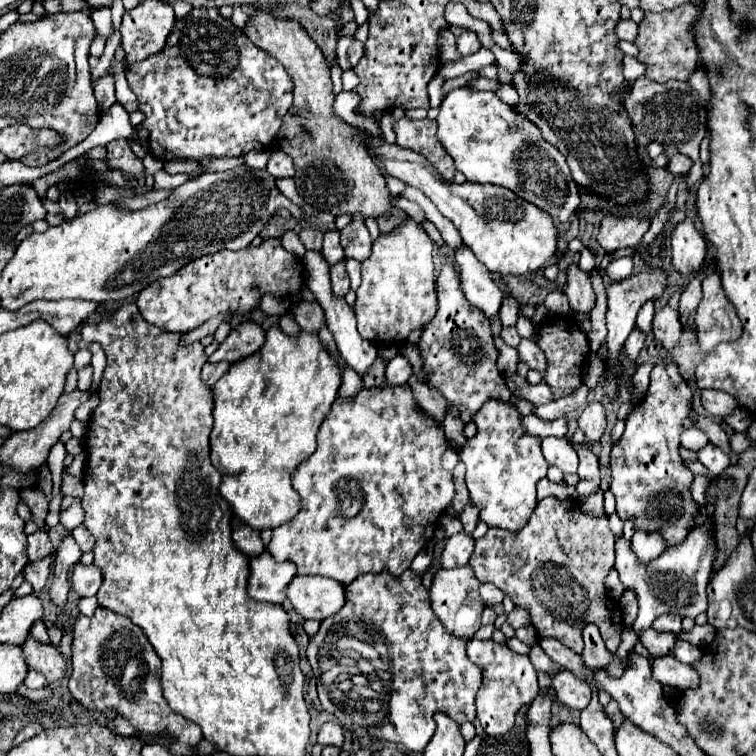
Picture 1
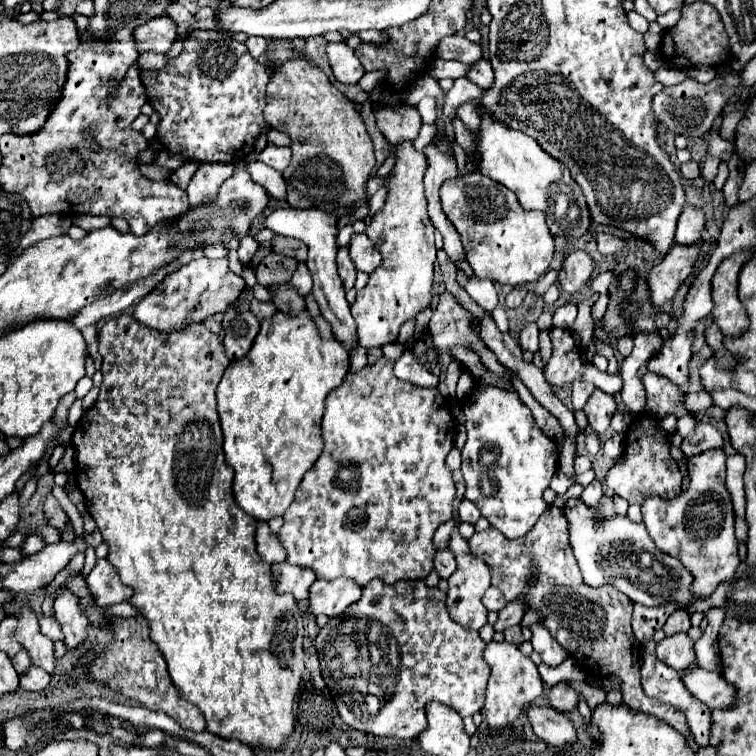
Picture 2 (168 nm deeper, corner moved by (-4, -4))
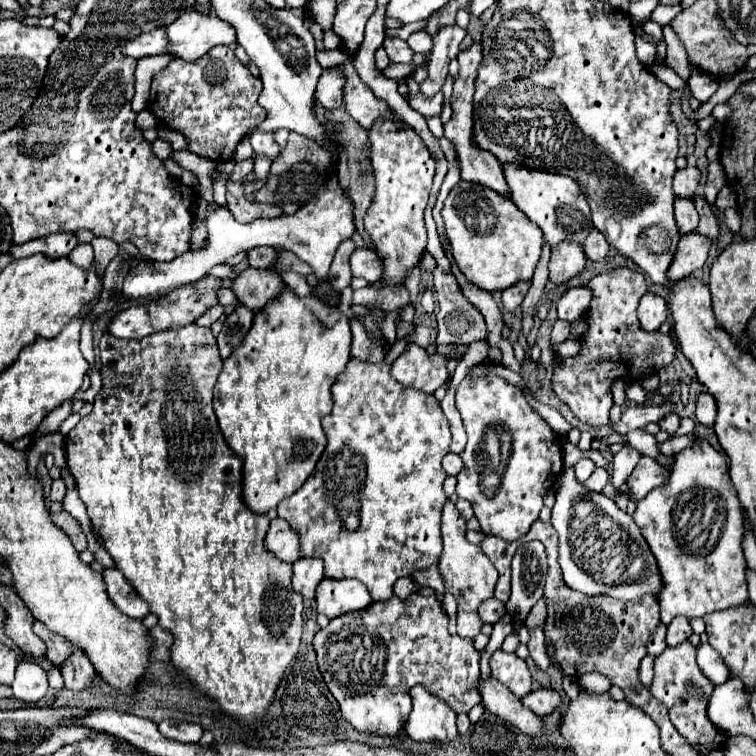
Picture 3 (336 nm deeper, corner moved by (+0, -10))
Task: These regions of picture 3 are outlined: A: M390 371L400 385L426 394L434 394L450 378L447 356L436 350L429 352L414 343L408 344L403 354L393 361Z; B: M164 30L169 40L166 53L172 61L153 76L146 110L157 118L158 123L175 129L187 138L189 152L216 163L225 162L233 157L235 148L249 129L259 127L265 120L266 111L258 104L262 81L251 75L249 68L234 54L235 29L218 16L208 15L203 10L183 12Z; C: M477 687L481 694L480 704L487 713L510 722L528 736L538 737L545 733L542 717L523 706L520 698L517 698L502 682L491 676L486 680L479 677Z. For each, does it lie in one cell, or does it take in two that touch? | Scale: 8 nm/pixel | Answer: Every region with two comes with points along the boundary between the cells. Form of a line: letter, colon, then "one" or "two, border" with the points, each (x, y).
A: one
B: two, border (233, 46), (224, 44), (214, 45), (193, 61), (185, 61), (181, 58), (172, 59)
C: one

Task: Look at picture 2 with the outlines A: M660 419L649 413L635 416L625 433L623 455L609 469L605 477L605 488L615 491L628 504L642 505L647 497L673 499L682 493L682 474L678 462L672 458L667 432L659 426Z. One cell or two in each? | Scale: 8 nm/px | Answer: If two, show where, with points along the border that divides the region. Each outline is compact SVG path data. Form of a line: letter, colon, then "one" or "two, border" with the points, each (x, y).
A: one

